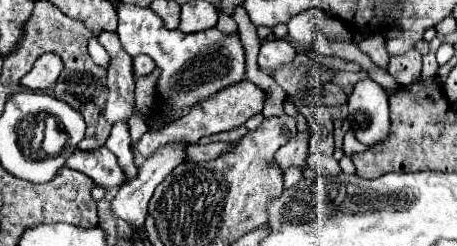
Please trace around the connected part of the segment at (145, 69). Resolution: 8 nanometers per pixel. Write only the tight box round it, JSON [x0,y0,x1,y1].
[132,55,156,77]

